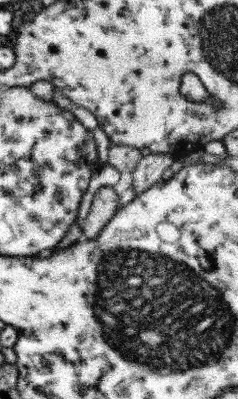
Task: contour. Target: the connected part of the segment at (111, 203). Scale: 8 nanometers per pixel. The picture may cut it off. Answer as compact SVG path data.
M102 187L94 195L90 212L81 226L83 237L93 239L112 219L119 207L119 195L113 187Z

